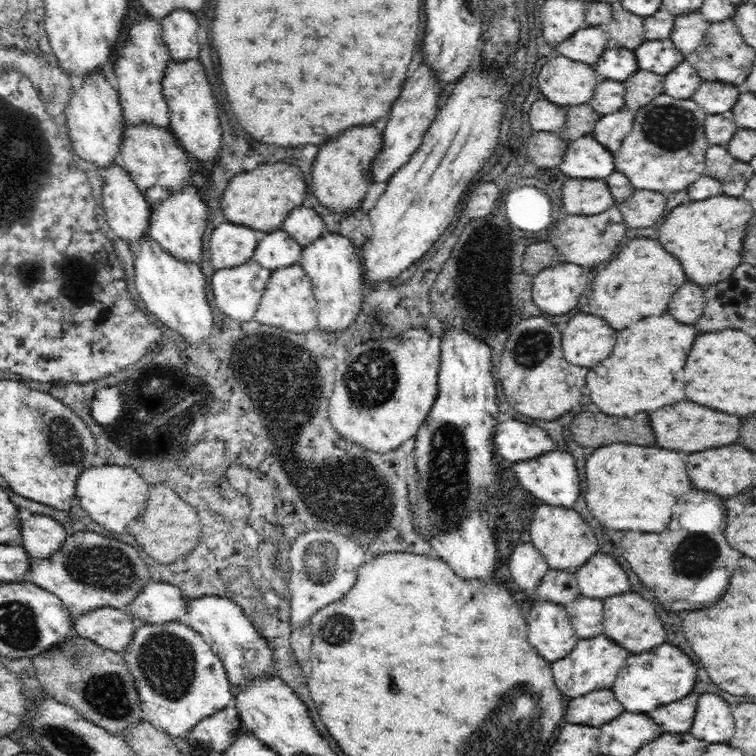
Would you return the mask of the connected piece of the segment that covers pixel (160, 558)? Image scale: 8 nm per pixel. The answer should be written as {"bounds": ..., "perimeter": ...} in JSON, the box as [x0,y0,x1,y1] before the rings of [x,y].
{"bounds":[134,483,201,567],"perimeter":[[[157,483],[148,495],[146,512],[142,514],[134,527],[137,543],[146,556],[157,560],[163,567],[168,563],[185,557],[194,550],[201,537],[201,524],[198,511],[184,502],[176,492],[164,483]]]}

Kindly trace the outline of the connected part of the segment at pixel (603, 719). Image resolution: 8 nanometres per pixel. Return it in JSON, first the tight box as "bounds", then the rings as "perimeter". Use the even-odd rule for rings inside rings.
{"bounds":[566,690,624,726],"perimeter":[[[594,690],[590,694],[568,700],[570,704],[566,710],[566,720],[574,724],[602,726],[624,712],[612,690]]]}

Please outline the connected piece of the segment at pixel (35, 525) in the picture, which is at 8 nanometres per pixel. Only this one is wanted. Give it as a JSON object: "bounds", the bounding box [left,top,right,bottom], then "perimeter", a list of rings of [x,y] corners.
{"bounds":[21,514,67,560],"perimeter":[[[31,514],[29,519],[21,521],[22,545],[28,553],[31,560],[48,558],[54,554],[67,537],[67,531],[59,521],[50,516],[42,516],[42,514]]]}

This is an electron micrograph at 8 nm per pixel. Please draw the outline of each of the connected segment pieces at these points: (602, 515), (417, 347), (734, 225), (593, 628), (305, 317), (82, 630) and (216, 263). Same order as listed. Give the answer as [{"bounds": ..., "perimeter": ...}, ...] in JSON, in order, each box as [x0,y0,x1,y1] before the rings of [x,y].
[{"bounds":[586,442,692,532],"perimeter":[[[624,442],[598,448],[586,460],[586,502],[590,512],[606,528],[662,532],[672,518],[676,500],[692,488],[686,472],[686,458],[684,452]]]},{"bounds":[328,328,441,452],"perimeter":[[[409,328],[402,336],[380,338],[380,340],[368,340],[368,342],[364,342],[364,344],[360,344],[360,346],[353,346],[352,350],[346,350],[348,358],[346,358],[346,360],[338,366],[338,370],[336,370],[336,386],[334,386],[334,392],[332,392],[332,396],[330,396],[330,408],[328,408],[328,412],[330,412],[330,422],[332,422],[334,430],[336,430],[342,438],[346,438],[346,440],[350,442],[356,442],[356,444],[360,444],[360,446],[364,446],[364,448],[368,448],[368,450],[374,450],[374,452],[390,452],[390,450],[396,450],[400,444],[404,444],[408,438],[412,438],[412,436],[418,432],[418,428],[424,424],[426,416],[428,416],[435,399],[438,397],[437,381],[441,356],[440,342],[441,340],[436,338],[436,334],[432,336],[432,333],[427,332],[424,328]]]},{"bounds":[660,196,753,282],"perimeter":[[[712,196],[688,206],[677,205],[666,218],[662,218],[660,242],[682,262],[684,272],[692,282],[720,282],[726,280],[742,260],[744,230],[753,213],[753,206],[743,196]]]},{"bounds":[564,594,603,639],"perimeter":[[[581,594],[564,607],[580,639],[595,637],[603,633],[602,599],[590,598]]]},{"bounds":[254,262,319,331],"perimeter":[[[298,262],[292,264],[292,266],[286,266],[284,268],[278,268],[278,270],[271,271],[270,278],[267,282],[264,294],[262,295],[258,310],[254,315],[254,319],[260,324],[272,325],[280,330],[294,330],[294,331],[307,331],[311,327],[315,327],[318,324],[317,316],[319,315],[319,308],[317,300],[315,299],[312,288],[312,281],[304,272],[301,264]]]},{"bounds":[73,607,136,653],"perimeter":[[[129,607],[90,609],[73,621],[76,638],[92,639],[106,650],[123,653],[128,650],[136,628]]]},{"bounds":[210,224,260,270],"perimeter":[[[220,224],[210,240],[210,260],[215,270],[234,268],[253,258],[260,233],[249,226]]]}]

